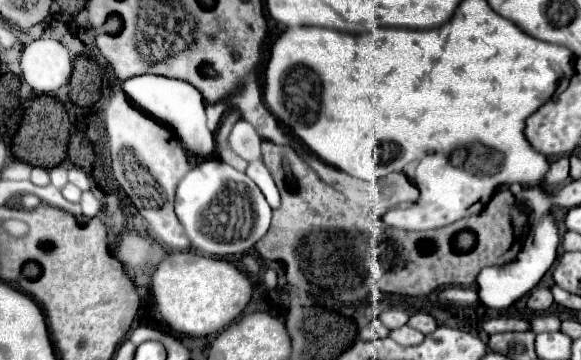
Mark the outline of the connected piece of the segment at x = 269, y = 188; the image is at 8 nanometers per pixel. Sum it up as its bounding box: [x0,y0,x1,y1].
[258,181,280,209]

